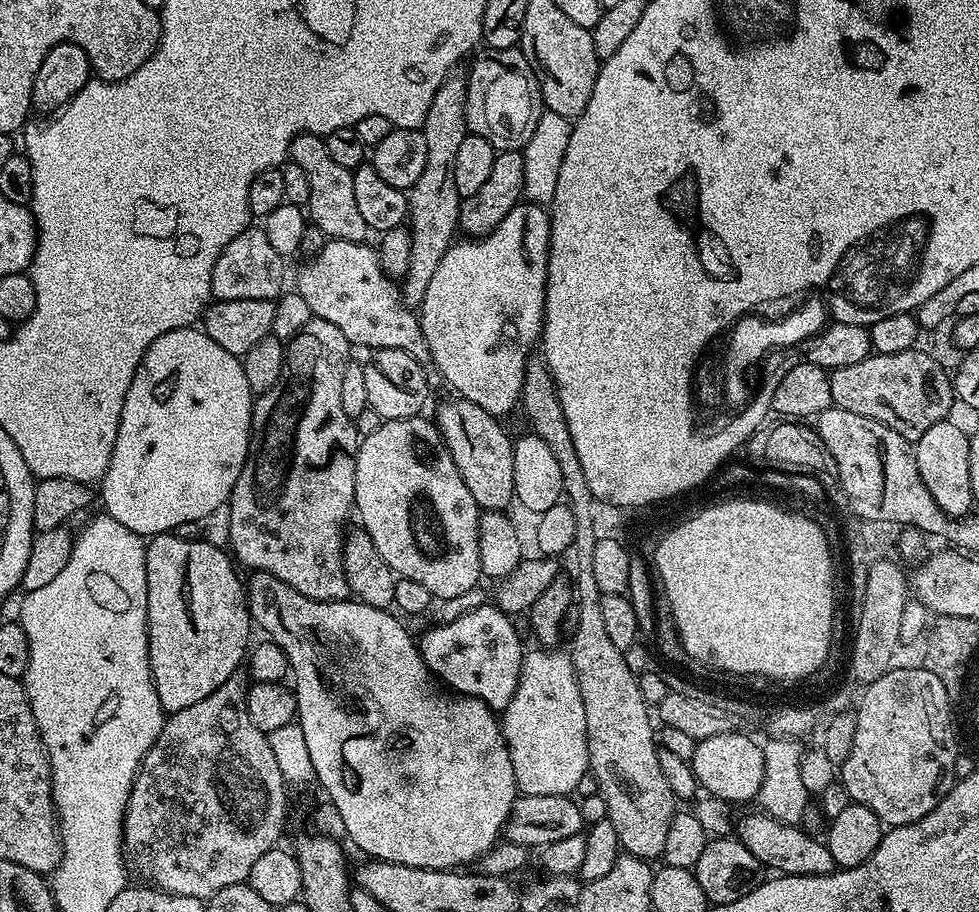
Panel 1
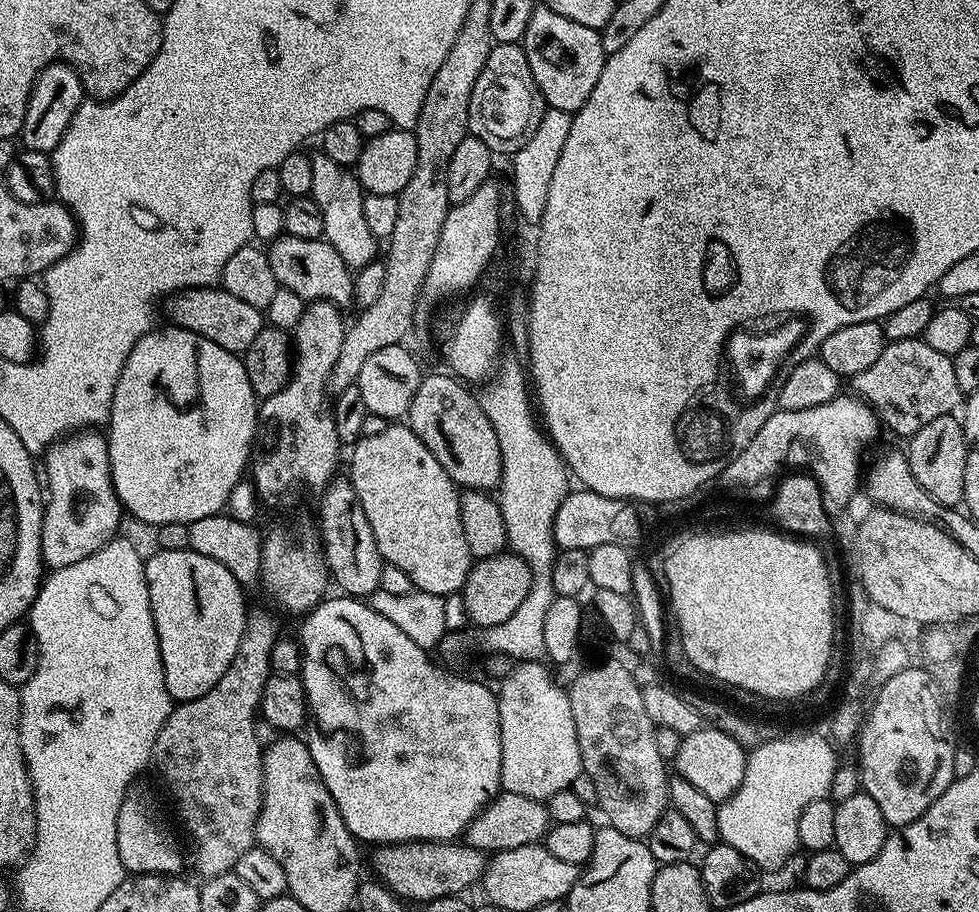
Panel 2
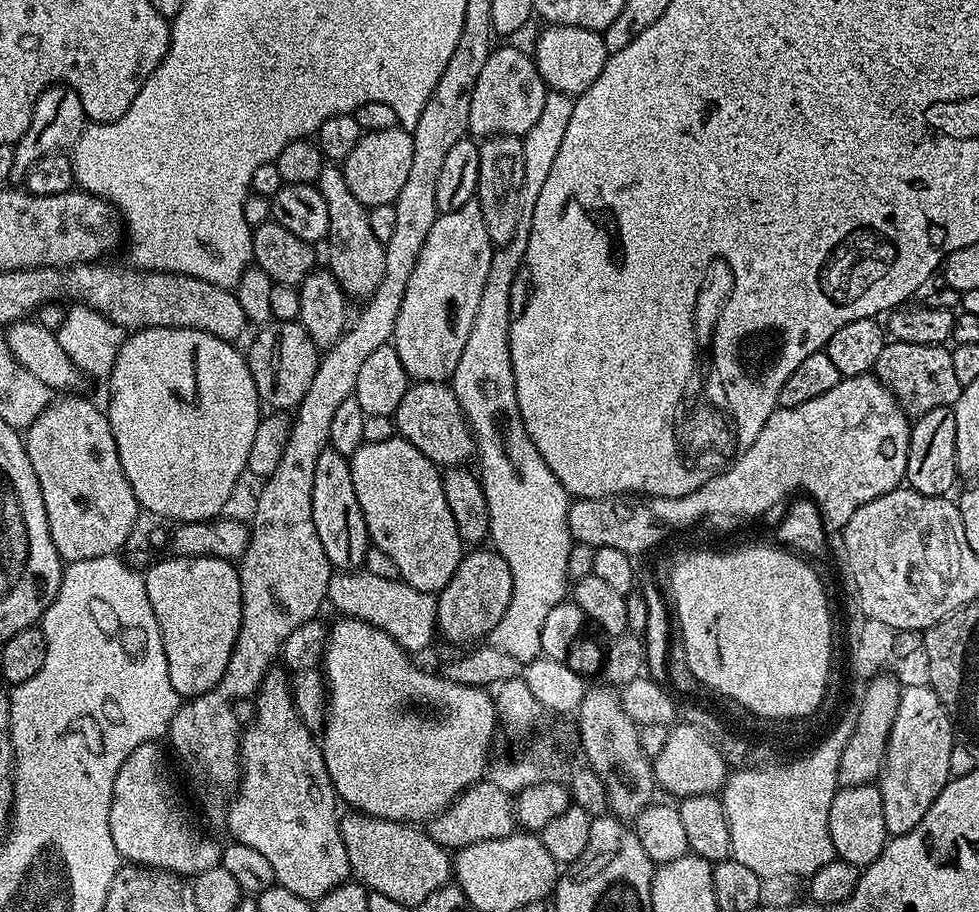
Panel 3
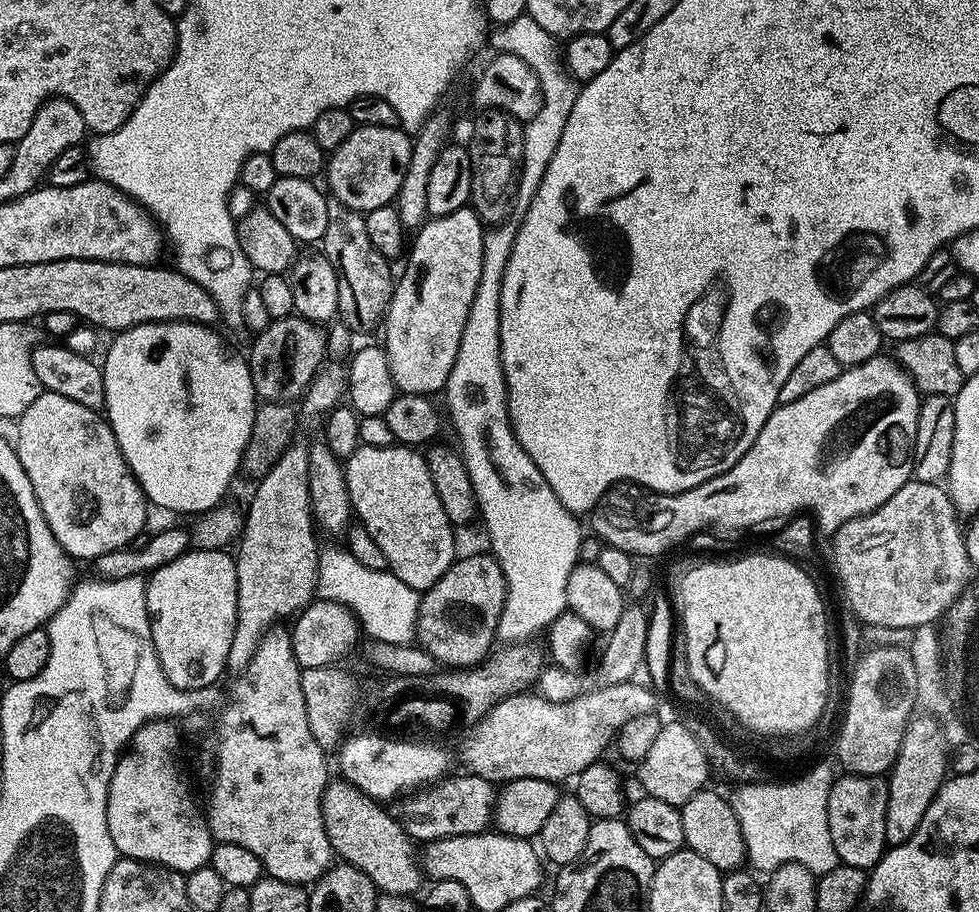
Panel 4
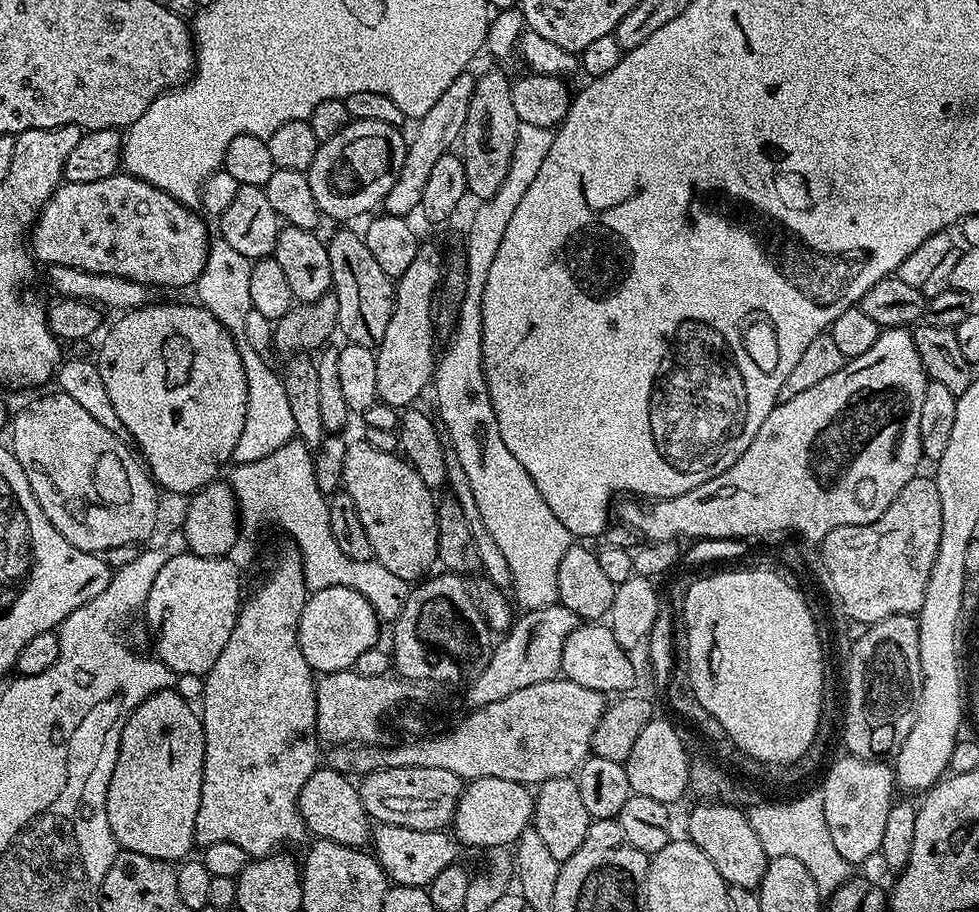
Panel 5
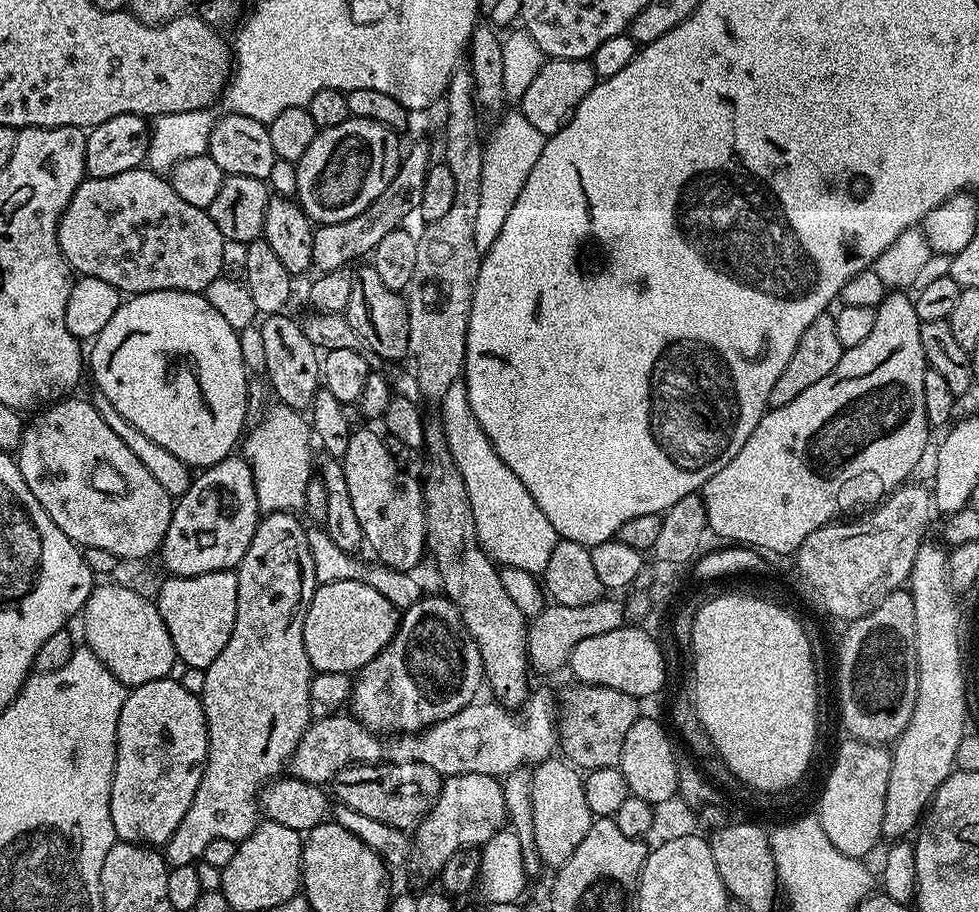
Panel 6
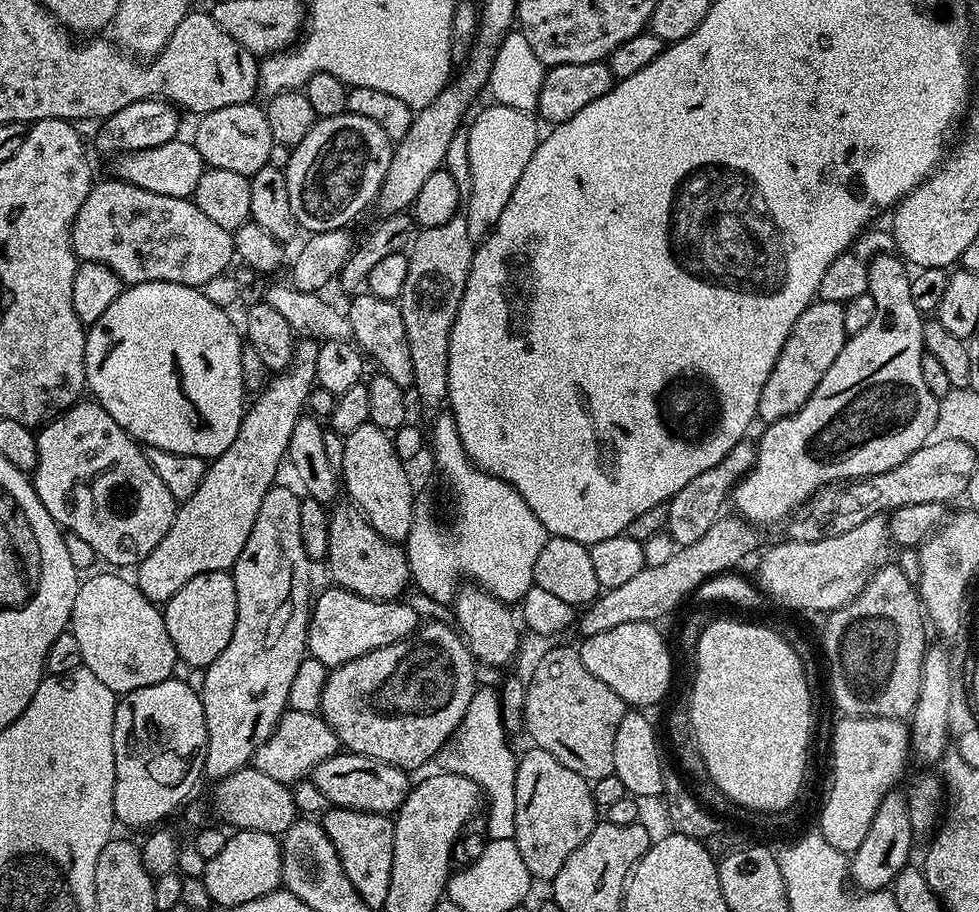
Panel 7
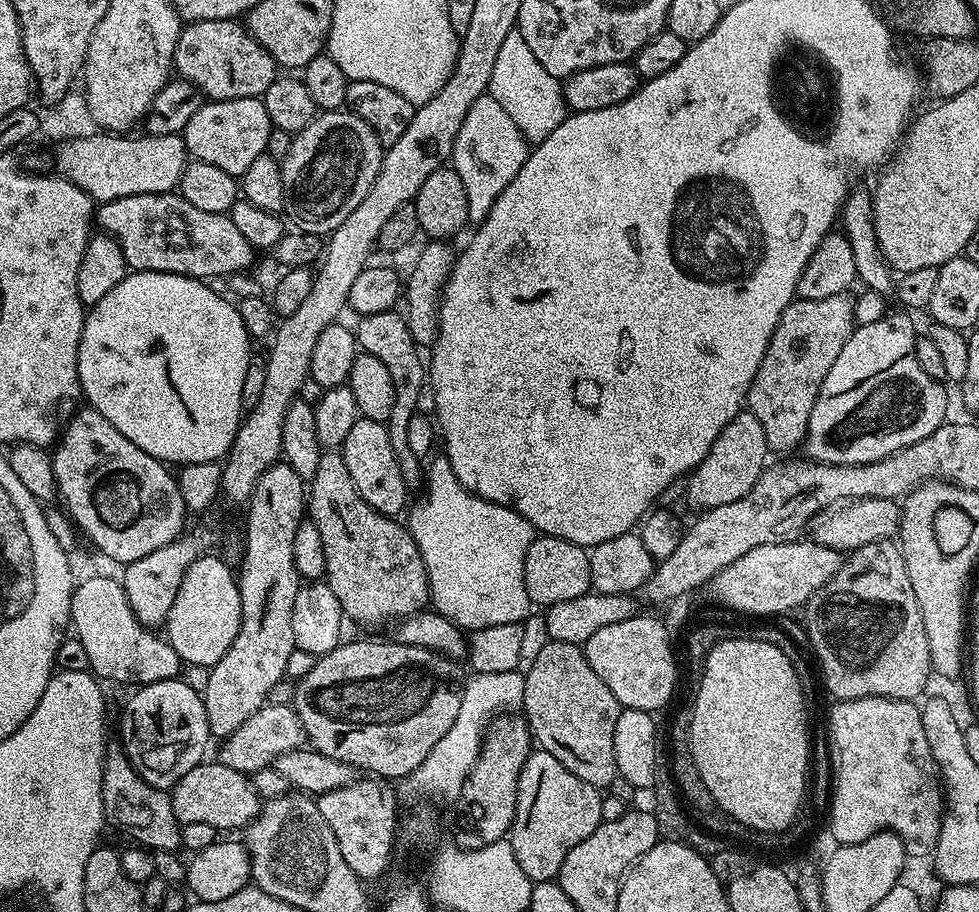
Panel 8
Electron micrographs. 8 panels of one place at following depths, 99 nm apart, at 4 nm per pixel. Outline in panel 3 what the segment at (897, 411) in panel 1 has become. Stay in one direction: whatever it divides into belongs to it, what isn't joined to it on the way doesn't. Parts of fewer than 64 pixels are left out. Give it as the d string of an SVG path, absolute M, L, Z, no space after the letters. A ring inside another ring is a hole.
M893 339L885 343L882 354L878 354L874 375L896 395L900 407L912 418L935 408L955 405L962 387L954 374L954 358L951 351L938 344L919 345Z

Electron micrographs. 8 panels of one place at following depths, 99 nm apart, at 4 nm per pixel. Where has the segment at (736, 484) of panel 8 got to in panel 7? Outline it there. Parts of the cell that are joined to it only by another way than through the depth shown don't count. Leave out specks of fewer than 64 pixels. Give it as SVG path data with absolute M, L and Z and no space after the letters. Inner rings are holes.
M749 439L740 440L722 462L705 473L700 474L698 478L688 482L682 490L671 497L669 500L668 520L666 522L666 531L679 547L684 547L696 542L706 531L710 530L710 526L718 520L727 503L731 491L735 488L737 481L741 479L752 468L753 462L756 460L755 443Z

